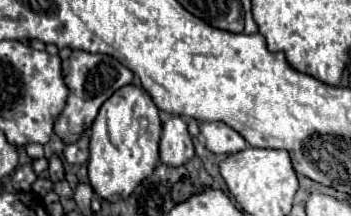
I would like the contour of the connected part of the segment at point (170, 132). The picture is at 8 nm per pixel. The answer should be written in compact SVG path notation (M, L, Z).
M169 116L163 122L159 152L161 152L161 162L169 166L181 166L195 154L187 122L181 116Z

